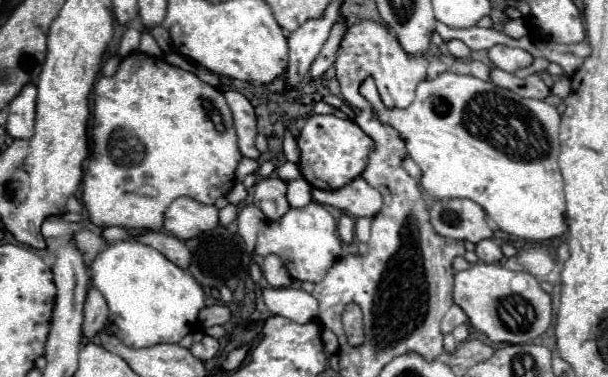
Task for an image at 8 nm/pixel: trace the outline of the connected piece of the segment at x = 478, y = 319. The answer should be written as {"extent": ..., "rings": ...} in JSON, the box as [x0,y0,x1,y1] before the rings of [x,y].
{"extent":[454,253,552,344],"rings":[[[518,253],[504,263],[486,264],[486,262],[476,262],[468,270],[460,270],[454,274],[454,302],[464,310],[468,316],[472,328],[478,332],[486,334],[492,342],[506,342],[506,344],[526,344],[538,338],[540,334],[546,332],[552,320],[552,298],[540,288],[540,282],[528,274],[520,264],[518,264]]]}

